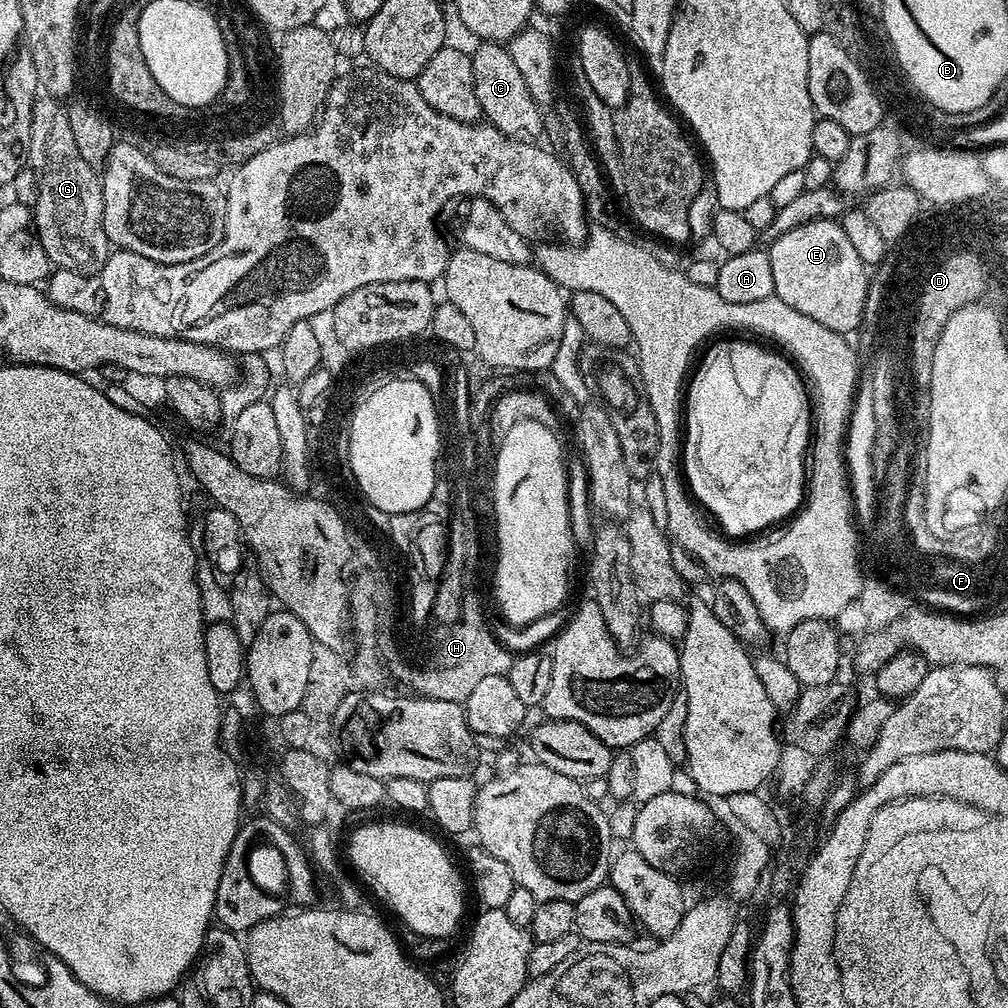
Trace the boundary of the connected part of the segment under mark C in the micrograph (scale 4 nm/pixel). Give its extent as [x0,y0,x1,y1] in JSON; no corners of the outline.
[470,41,544,141]

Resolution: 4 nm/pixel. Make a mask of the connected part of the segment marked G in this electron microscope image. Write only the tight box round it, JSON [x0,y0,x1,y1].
[26,98,110,276]

